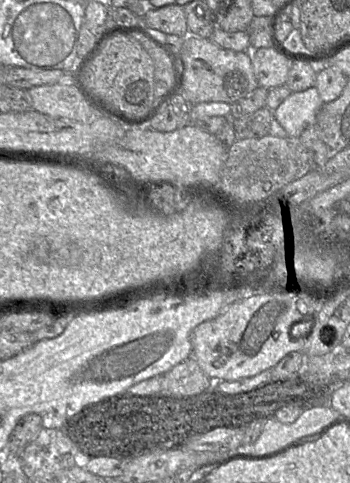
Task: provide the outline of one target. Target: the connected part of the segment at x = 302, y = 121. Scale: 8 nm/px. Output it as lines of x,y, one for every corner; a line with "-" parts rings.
311,87
301,92
292,92
274,111
274,118
290,137
299,137
315,122
324,103
318,90

